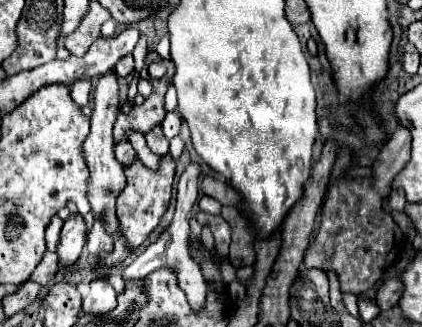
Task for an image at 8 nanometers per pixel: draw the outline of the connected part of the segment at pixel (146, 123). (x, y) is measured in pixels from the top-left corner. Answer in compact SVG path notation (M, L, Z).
M168 61L168 75L160 81L152 81L152 95L146 97L146 101L140 107L138 105L132 107L132 111L128 115L120 113L116 117L116 125L114 125L114 141L116 143L126 139L124 133L128 129L148 133L152 127L162 123L162 119L166 115L164 95L172 83L172 77L174 77L174 67L172 67L172 61Z

